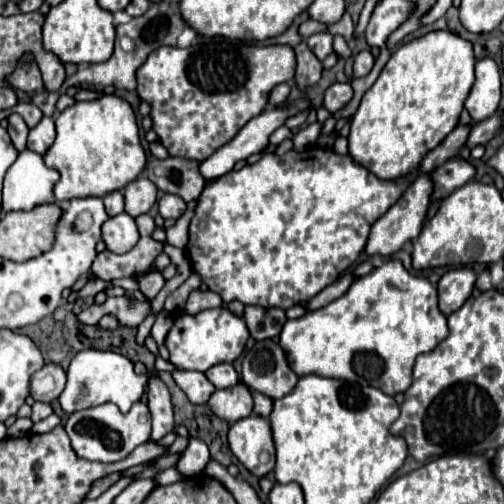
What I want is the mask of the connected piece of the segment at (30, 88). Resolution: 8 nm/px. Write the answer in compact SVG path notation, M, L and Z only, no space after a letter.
M23 55L17 69L7 77L7 83L25 93L43 91L43 77L31 55Z

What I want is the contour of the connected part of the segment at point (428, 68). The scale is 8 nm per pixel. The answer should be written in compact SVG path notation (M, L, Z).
M431 31L401 45L351 119L347 141L353 161L383 181L415 173L419 161L457 127L463 101L475 81L473 67L471 43L449 31Z

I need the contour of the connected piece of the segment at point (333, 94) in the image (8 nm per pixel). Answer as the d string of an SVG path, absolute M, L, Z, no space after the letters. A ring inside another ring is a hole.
M335 83L333 87L329 87L329 89L325 91L325 101L323 101L323 105L325 105L331 113L335 113L335 111L343 109L343 107L351 101L351 97L353 97L353 89L351 89L349 83Z

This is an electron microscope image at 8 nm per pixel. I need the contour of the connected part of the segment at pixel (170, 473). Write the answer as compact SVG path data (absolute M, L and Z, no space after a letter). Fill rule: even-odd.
M167 469L167 471L159 473L155 479L159 481L159 485L173 485L173 483L177 483L177 481L181 481L185 477L177 469Z

